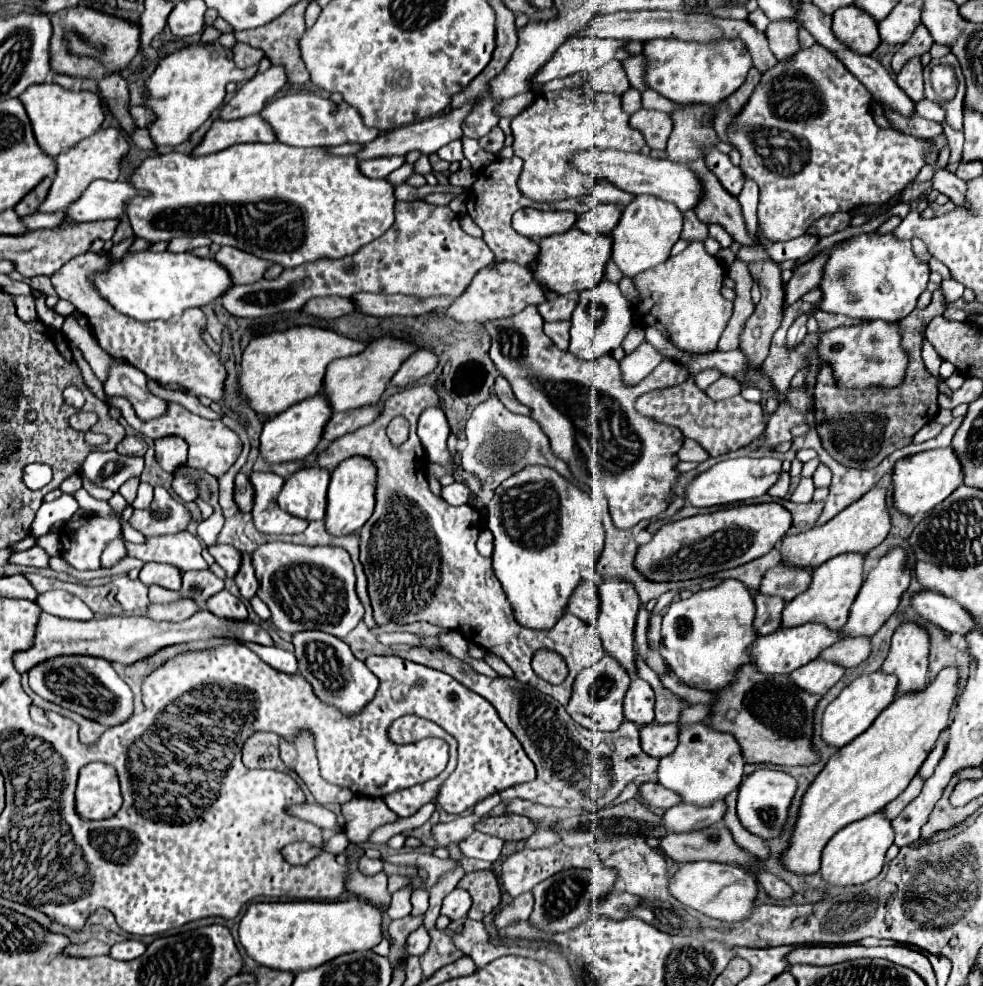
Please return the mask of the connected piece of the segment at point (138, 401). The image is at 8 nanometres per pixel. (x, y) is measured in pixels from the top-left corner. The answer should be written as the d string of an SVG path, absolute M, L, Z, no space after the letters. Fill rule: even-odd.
M115 360L111 364L109 378L103 382L103 390L111 398L127 398L133 404L137 416L143 420L163 416L165 400L153 396L147 388L147 376L125 360Z

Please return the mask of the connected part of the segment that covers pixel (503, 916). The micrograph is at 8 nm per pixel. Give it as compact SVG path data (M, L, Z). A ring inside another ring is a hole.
M527 892L523 896L517 896L507 908L503 908L497 916L495 916L495 926L497 928L507 928L511 924L517 924L521 920L527 920L529 914L533 910L533 894Z

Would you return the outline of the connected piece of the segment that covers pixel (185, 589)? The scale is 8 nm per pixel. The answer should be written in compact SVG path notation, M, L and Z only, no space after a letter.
M197 570L197 572L185 572L183 574L183 586L179 590L181 598L193 600L199 610L205 608L205 602L223 590L223 580L211 574L209 570Z

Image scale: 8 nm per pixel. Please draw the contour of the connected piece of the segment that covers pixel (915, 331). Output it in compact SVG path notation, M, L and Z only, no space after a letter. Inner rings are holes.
M941 288L933 292L931 304L927 308L915 308L911 316L903 318L899 322L903 332L903 346L909 352L909 370L905 376L905 382L899 388L871 388L867 392L859 390L841 390L835 388L835 380L831 376L831 368L821 366L821 376L817 376L815 382L815 428L821 438L823 448L837 460L839 464L847 468L875 468L879 466L891 452L911 444L913 436L931 422L937 412L937 378L929 374L929 370L923 364L921 358L921 346L923 346L923 330L925 326L935 318L941 316L947 308L945 296Z

